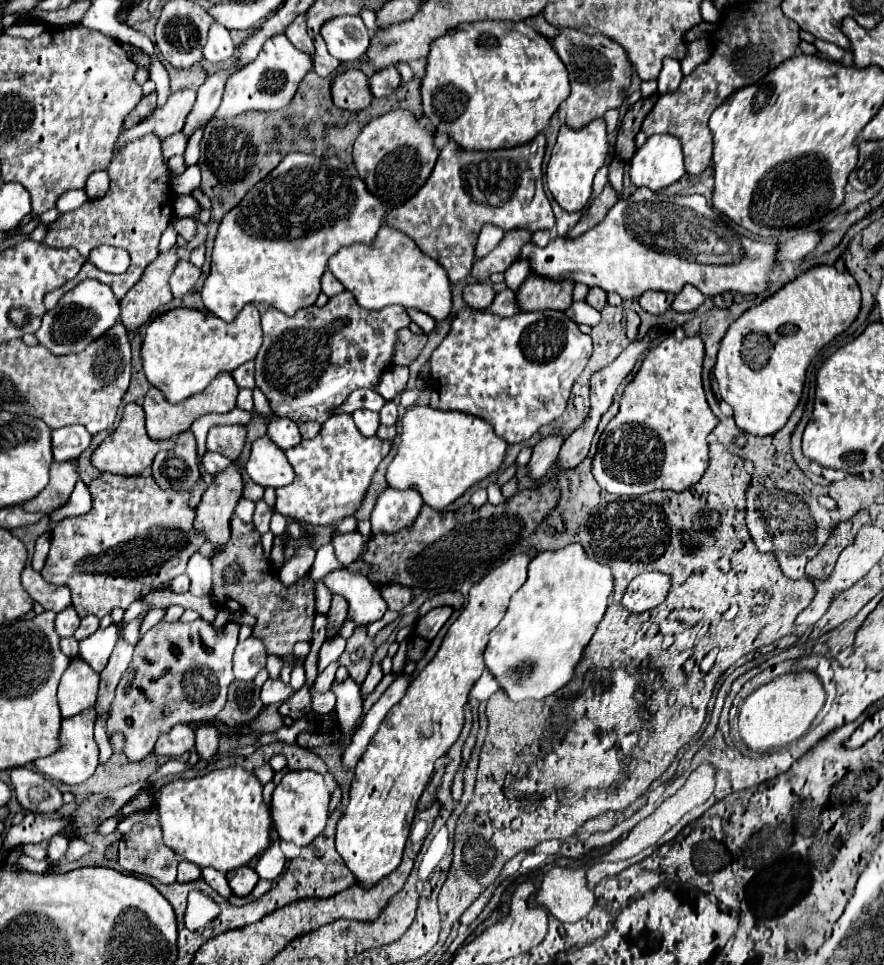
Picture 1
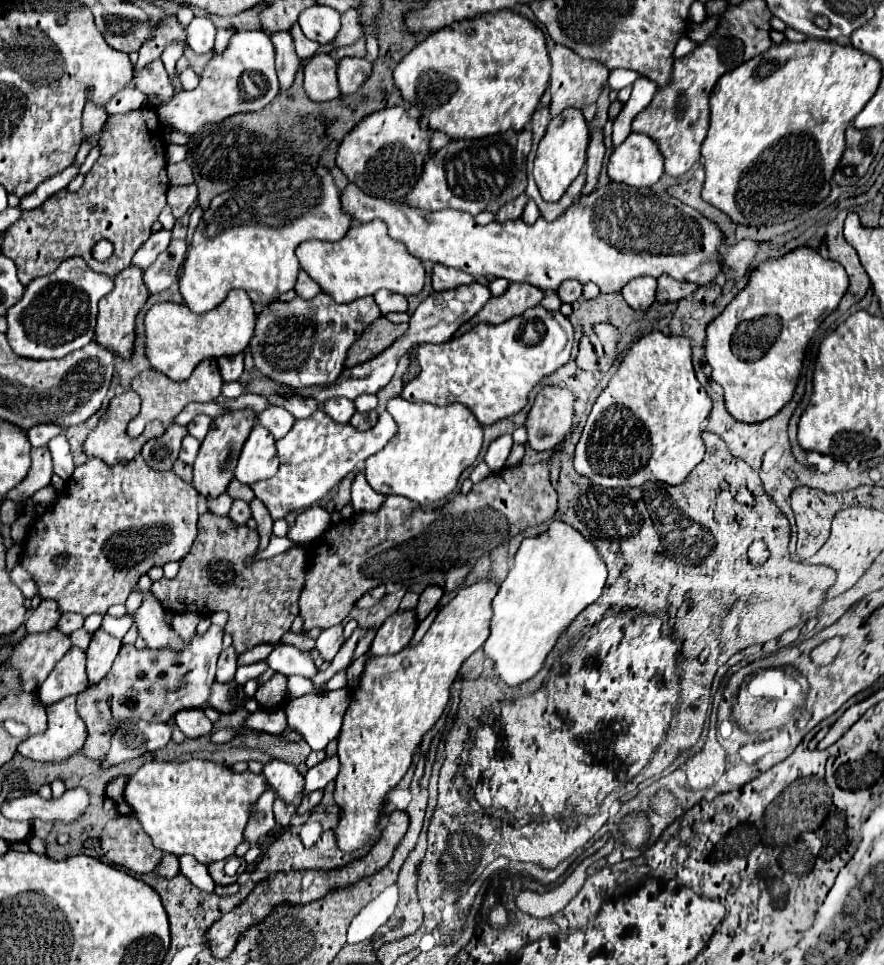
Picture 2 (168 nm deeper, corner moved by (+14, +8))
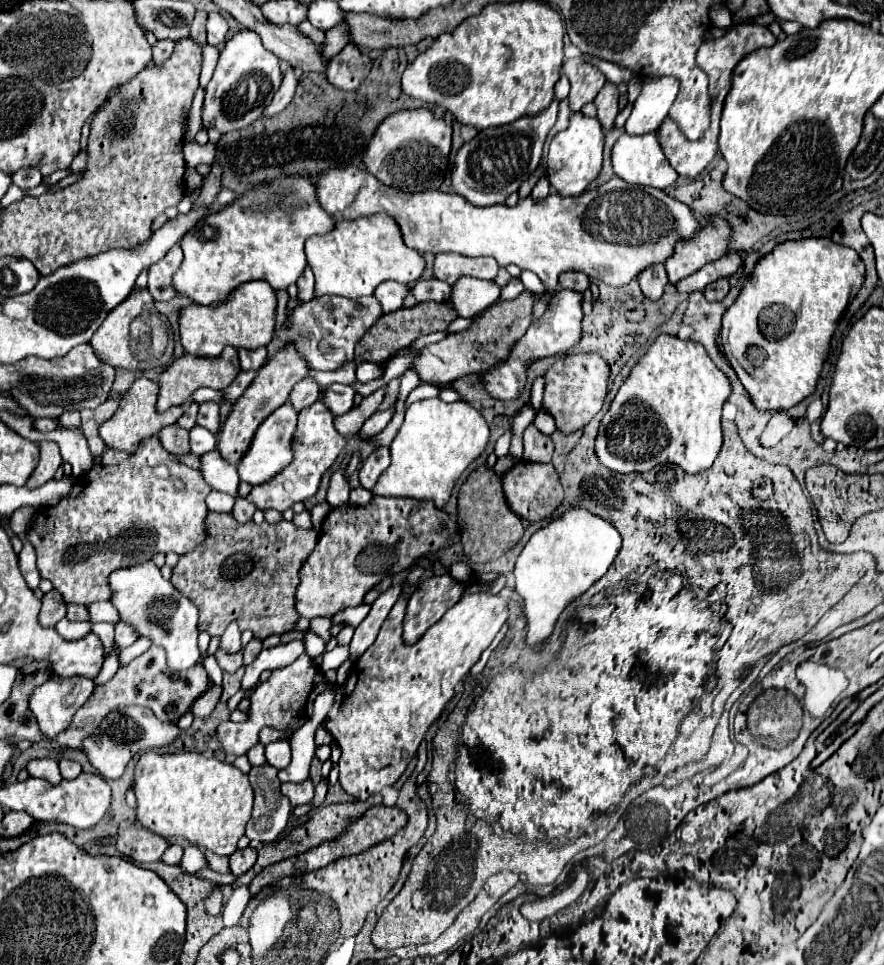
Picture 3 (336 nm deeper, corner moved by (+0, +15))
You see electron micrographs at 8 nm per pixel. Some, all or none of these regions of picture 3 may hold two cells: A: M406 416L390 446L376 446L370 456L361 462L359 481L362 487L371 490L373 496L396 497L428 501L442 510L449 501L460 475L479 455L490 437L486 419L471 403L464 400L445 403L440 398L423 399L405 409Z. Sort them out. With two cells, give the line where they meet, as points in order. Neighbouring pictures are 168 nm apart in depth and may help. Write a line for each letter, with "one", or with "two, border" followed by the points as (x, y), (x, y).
A: two, border (389, 447), (389, 464), (381, 472), (371, 490)

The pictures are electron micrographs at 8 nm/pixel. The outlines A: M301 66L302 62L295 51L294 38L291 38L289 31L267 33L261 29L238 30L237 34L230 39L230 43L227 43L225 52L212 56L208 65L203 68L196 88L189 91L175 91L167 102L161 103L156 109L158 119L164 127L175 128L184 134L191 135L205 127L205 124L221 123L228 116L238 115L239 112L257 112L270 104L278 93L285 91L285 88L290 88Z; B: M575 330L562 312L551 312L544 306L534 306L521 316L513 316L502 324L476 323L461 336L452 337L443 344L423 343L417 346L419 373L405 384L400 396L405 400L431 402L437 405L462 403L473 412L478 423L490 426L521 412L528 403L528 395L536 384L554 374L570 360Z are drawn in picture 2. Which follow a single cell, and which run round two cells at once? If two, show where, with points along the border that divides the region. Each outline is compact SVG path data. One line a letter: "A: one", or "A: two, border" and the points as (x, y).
A: two, border (269, 33), (268, 35), (272, 40), (275, 52), (274, 65), (276, 77), (281, 90)
B: one

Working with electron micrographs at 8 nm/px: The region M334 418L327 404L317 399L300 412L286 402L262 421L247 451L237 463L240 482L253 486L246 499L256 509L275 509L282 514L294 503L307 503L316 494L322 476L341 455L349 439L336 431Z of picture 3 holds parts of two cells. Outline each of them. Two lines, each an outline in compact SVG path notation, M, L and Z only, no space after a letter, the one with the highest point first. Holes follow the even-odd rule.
M317 399L313 405L303 409L298 414L297 430L295 434L295 456L287 468L277 473L271 481L262 485L253 486L250 493L246 495L246 499L260 511L267 509L275 509L281 514L286 509L292 508L294 503L302 501L307 503L317 489L319 489L322 476L330 469L337 457L343 452L349 438L346 438L334 426L335 415L327 404L321 399Z
M286 402L284 405L275 409L256 429L252 442L237 463L237 473L240 482L248 483L252 486L262 485L276 477L277 473L287 468L295 456L293 444L297 430L299 411L293 408L291 403Z

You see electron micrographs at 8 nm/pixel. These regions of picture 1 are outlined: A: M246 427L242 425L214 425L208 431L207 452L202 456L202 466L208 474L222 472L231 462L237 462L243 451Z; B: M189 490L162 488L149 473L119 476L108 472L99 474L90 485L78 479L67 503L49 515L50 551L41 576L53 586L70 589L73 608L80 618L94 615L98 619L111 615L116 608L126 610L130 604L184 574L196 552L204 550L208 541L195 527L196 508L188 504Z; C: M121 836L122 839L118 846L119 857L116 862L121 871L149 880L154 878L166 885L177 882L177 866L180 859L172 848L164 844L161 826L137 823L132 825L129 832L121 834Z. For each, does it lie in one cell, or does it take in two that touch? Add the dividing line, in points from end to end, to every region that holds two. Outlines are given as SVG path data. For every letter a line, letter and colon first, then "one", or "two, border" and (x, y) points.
A: two, border (208, 451), (220, 453), (231, 461)
B: two, border (88, 485), (91, 499), (89, 509), (81, 515), (62, 519), (50, 531)
C: one

